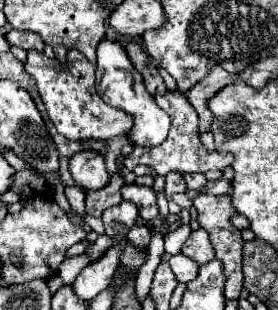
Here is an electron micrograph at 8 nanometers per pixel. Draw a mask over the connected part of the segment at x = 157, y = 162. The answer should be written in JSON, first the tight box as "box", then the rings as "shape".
{"box":[123,89,233,193],"shape":[[[179,89],[175,91],[167,91],[165,95],[157,95],[155,97],[157,105],[161,109],[165,109],[171,115],[171,131],[167,141],[163,141],[157,147],[137,147],[133,145],[133,151],[125,157],[123,165],[127,169],[135,169],[137,165],[149,165],[157,171],[153,189],[159,193],[165,187],[165,173],[169,171],[179,171],[179,173],[207,173],[213,169],[225,169],[227,165],[233,163],[233,155],[231,153],[223,153],[223,151],[207,151],[201,141],[199,141],[199,115],[193,109],[193,105],[189,105],[185,93],[181,93]]]}

